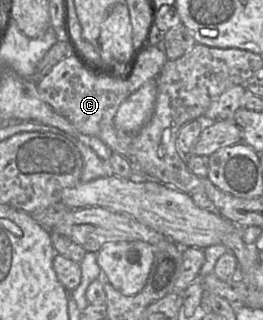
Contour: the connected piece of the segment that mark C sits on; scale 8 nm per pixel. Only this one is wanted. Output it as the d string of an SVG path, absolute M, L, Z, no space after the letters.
M149 45L139 56L133 75L129 80L95 76L71 56L59 61L37 82L40 97L57 113L64 116L75 129L87 136L98 136L106 125L113 124L119 106L144 83L156 79L167 62L167 56L157 46Z

